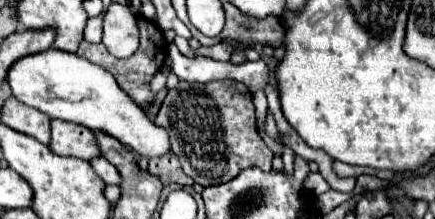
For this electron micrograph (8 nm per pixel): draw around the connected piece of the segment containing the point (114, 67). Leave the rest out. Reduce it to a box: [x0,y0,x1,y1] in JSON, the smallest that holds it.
[76,16,168,108]

